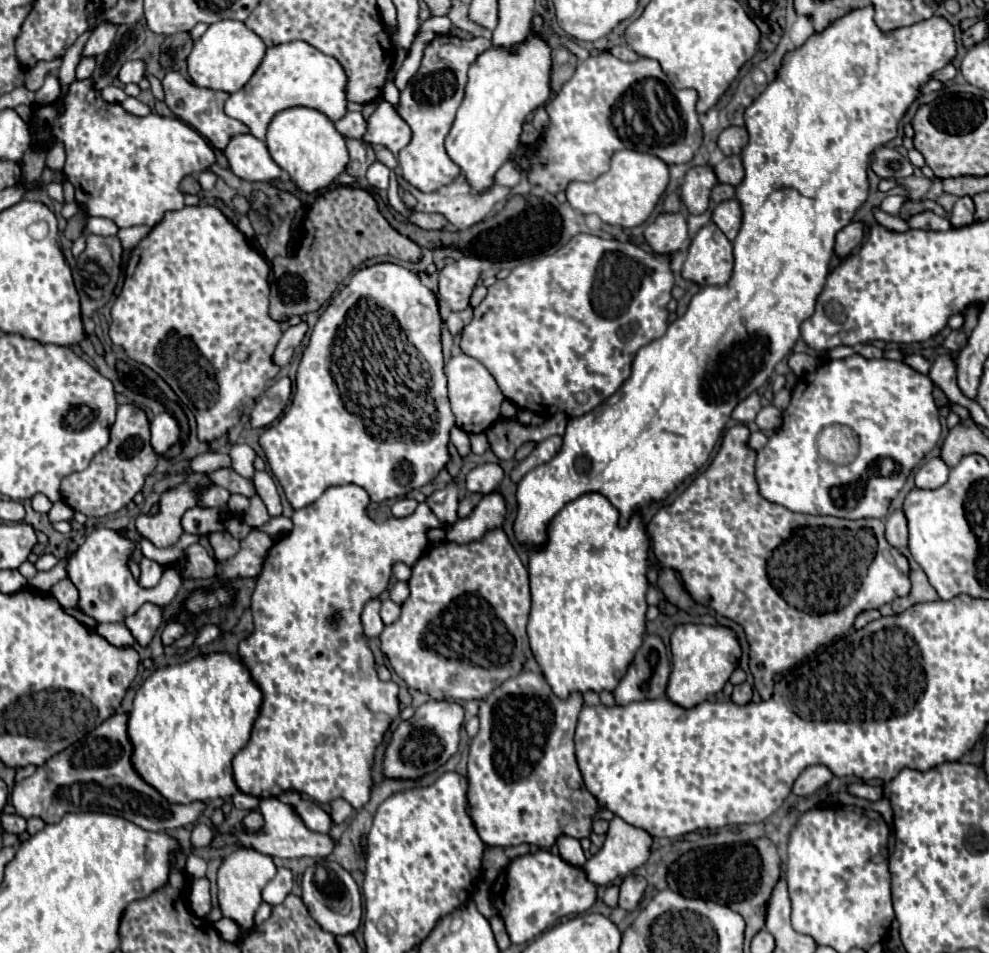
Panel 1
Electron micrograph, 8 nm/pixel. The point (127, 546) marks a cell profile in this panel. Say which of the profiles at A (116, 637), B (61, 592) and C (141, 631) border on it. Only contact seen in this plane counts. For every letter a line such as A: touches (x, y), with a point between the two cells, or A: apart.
A: touches (111, 622)
B: touches (77, 590)
C: touches (141, 605)

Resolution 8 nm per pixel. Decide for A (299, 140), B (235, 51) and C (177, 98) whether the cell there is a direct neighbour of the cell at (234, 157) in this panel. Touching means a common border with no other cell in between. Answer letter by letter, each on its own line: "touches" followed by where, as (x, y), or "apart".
A: touches (273, 158)
B: apart
C: touches (233, 138)

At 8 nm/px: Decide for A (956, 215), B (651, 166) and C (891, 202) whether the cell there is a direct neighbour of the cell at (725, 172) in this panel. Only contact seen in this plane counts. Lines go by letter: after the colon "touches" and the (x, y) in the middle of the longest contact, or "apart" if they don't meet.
A: apart
B: apart
C: apart

